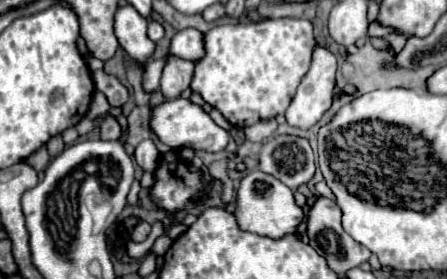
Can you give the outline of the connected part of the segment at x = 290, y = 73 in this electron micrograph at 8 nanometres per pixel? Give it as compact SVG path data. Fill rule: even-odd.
M271 18L261 22L247 22L247 24L225 24L215 26L203 34L205 42L205 56L195 62L195 76L191 82L191 90L199 92L201 98L217 108L225 120L233 126L247 128L261 120L275 118L285 114L289 108L295 90L311 64L311 50L315 46L313 24L303 18Z

